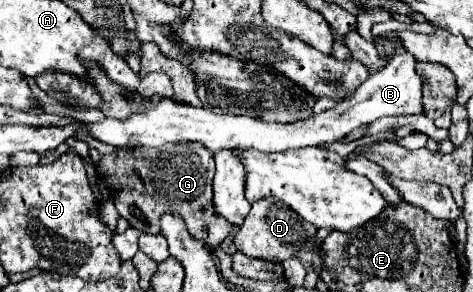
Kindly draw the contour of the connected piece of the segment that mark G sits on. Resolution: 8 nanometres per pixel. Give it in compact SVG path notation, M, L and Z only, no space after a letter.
M180 142L160 148L116 148L114 154L100 158L96 172L108 186L118 214L140 232L160 234L162 214L182 216L188 232L208 246L220 246L232 232L230 222L212 214L214 154L200 142Z

